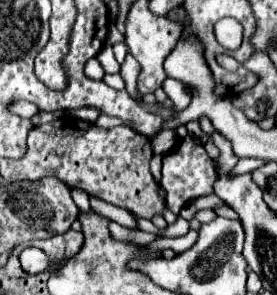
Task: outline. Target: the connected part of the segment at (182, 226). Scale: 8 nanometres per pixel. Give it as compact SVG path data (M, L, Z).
M178 216L174 225L170 225L170 229L154 231L154 235L158 235L158 237L178 237L178 235L184 235L190 228L190 222Z

